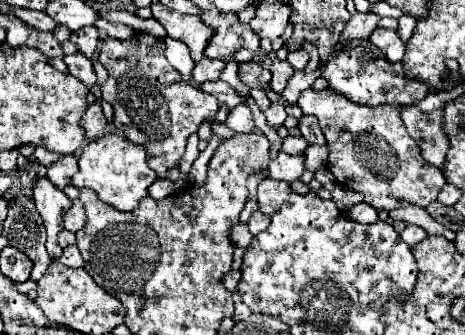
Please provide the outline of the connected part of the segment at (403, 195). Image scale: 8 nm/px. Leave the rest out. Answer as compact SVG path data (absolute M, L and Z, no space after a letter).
M308 89L300 95L298 105L304 113L318 117L318 123L330 147L328 169L336 177L338 185L364 193L366 203L386 211L408 205L428 207L428 203L438 197L442 185L446 183L446 177L440 169L422 159L416 141L404 129L398 105L356 105L346 97L332 93L330 89Z

